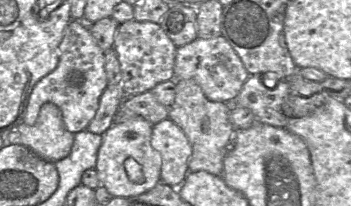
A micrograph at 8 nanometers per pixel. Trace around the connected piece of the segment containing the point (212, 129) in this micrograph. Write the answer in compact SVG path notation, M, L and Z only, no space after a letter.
M176 80L176 95L169 107L171 119L186 135L191 146L189 172L206 171L223 178L224 157L231 146L235 128L230 121L232 103L209 100L193 80Z

